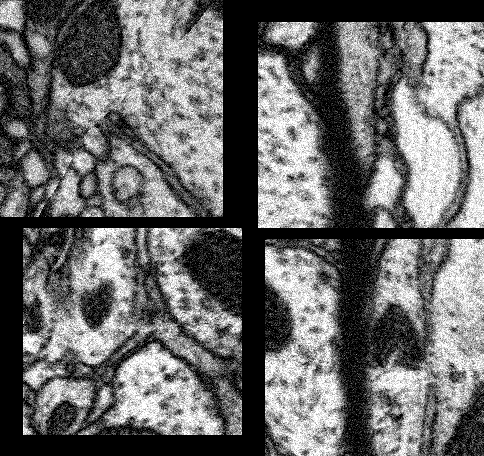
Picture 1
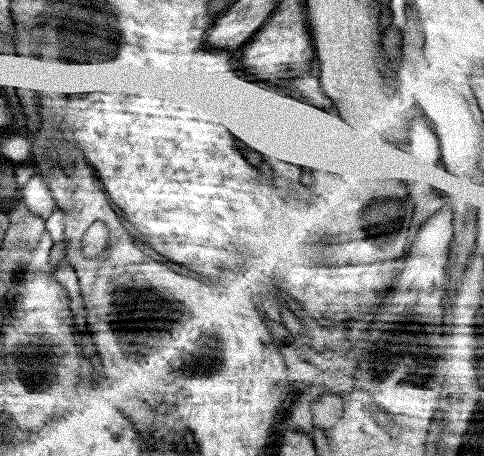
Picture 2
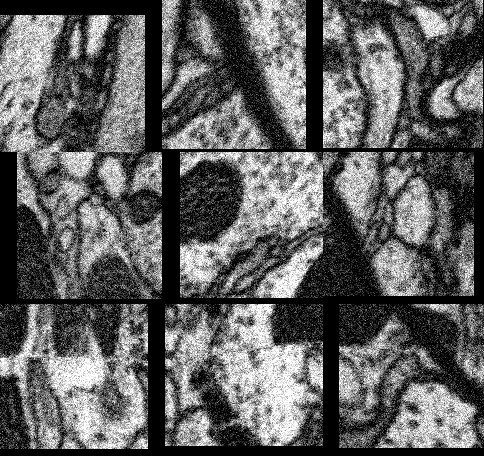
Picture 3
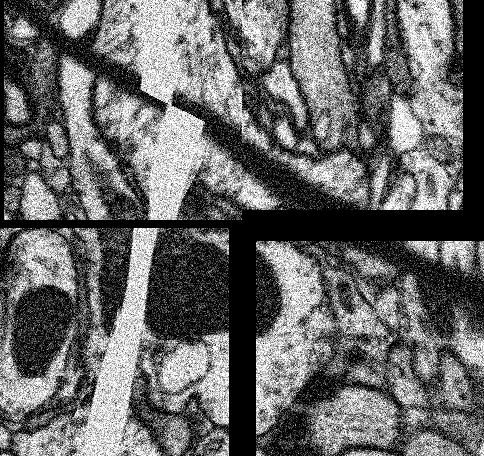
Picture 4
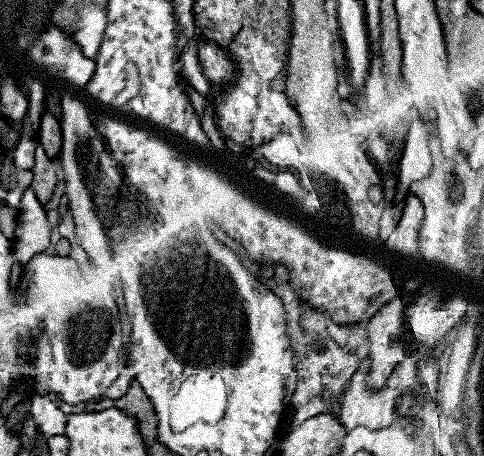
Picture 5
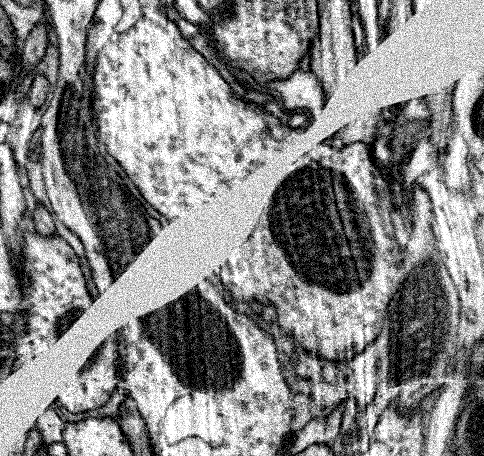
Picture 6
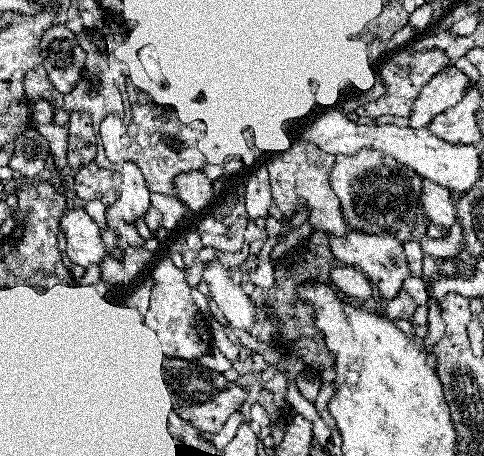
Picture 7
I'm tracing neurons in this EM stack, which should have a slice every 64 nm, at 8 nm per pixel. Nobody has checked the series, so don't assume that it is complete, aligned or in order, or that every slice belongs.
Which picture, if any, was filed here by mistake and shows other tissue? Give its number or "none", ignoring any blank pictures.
7

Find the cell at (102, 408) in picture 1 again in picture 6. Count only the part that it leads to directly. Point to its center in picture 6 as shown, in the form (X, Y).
(58, 453)

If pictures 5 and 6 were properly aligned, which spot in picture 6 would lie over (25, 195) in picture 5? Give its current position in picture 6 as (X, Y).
(1, 142)

